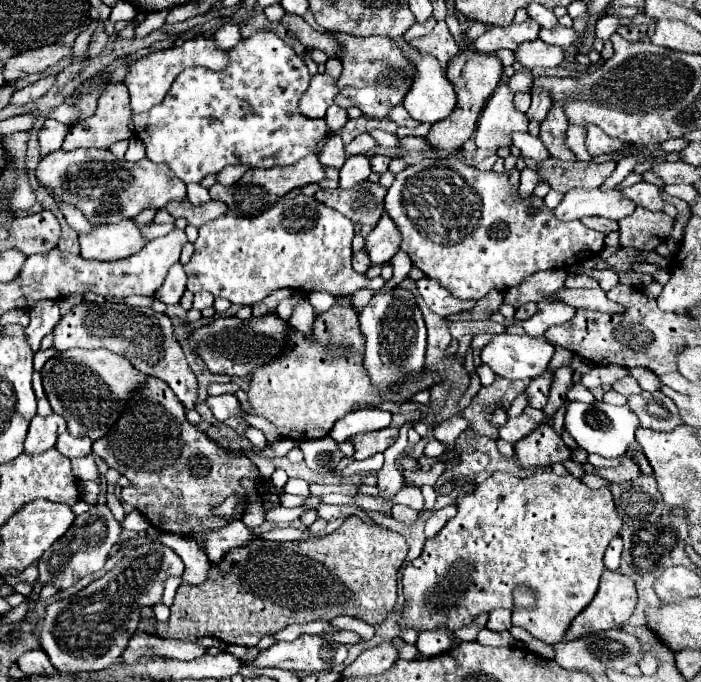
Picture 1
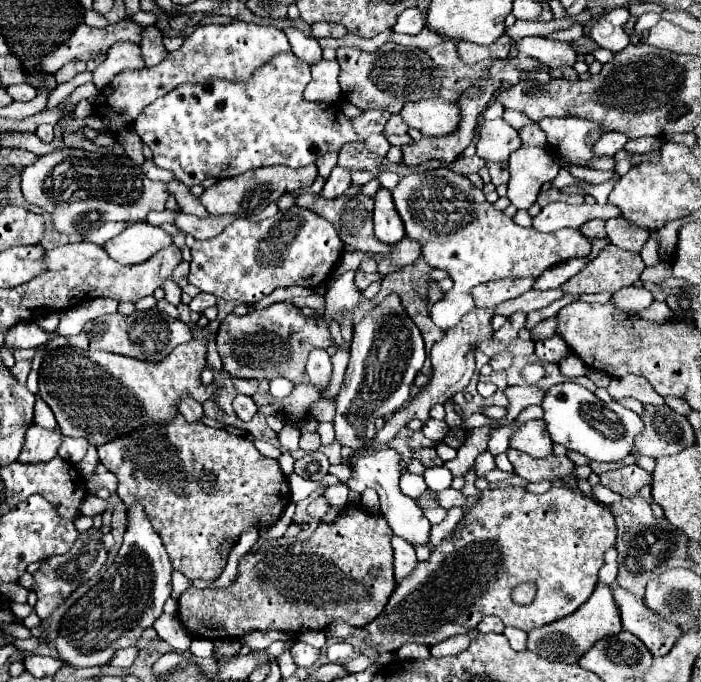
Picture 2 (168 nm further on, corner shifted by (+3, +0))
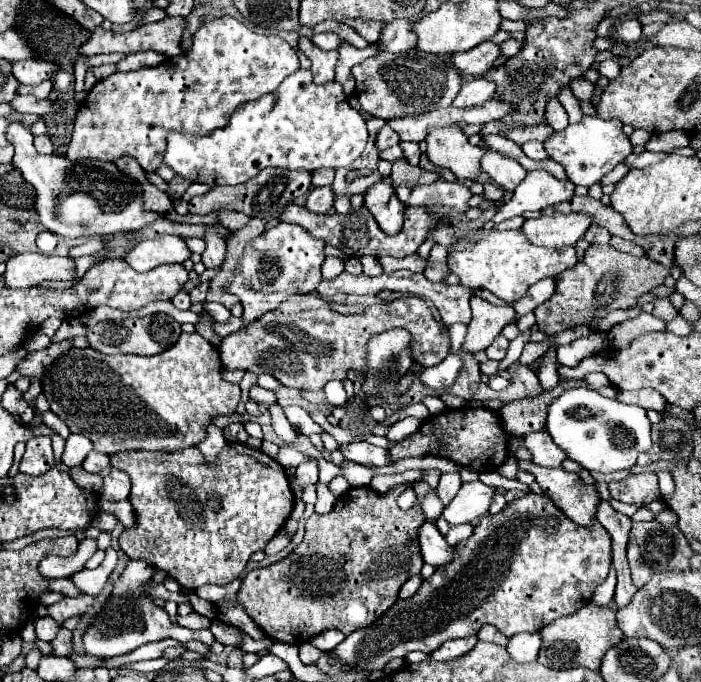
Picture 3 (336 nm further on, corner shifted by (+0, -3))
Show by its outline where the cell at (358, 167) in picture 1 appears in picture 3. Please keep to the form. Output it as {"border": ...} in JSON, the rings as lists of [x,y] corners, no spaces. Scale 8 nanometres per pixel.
{"border":[[[316,187],[310,195],[308,195],[308,201],[306,201],[308,209],[310,211],[316,211],[316,213],[328,213],[334,205],[334,193],[332,193],[332,187]]]}

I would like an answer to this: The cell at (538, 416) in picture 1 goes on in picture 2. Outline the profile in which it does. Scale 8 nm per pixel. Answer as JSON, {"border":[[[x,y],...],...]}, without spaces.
{"border":[[[529,420],[519,430],[515,430],[509,446],[517,448],[533,458],[545,458],[545,456],[553,454],[553,442],[549,440],[549,432],[547,432],[543,420]]]}

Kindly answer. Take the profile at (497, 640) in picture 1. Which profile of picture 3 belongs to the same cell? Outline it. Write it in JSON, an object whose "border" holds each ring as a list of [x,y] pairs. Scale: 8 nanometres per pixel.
{"border":[[[516,633],[508,641],[508,653],[518,661],[518,663],[530,663],[536,661],[540,649],[540,633]]]}

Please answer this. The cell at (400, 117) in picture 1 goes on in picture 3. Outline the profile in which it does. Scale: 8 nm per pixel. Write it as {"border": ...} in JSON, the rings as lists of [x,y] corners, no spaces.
{"border":[[[388,125],[380,129],[380,133],[378,133],[378,139],[376,139],[376,147],[378,147],[378,151],[382,151],[382,149],[388,149],[388,147],[392,147],[392,145],[398,145],[398,143],[400,143],[400,137],[398,137],[398,133],[396,133],[394,129],[390,129]]]}

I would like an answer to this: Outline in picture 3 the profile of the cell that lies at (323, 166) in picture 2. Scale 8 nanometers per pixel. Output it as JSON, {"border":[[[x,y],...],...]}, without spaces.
{"border":[[[316,169],[312,173],[312,185],[314,187],[324,187],[324,185],[332,185],[334,179],[334,171],[332,169]]]}

